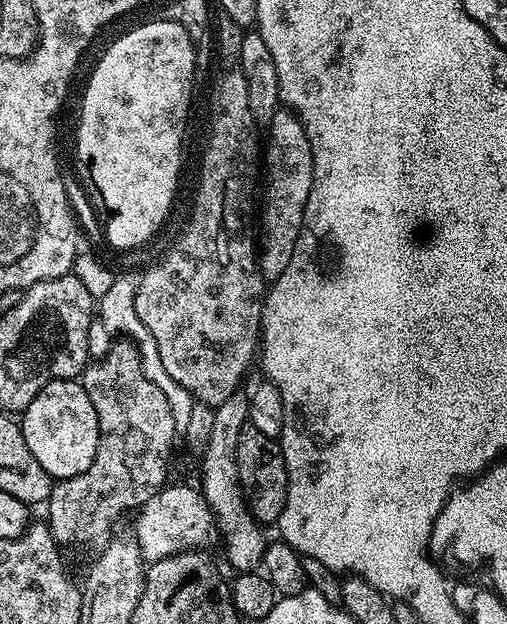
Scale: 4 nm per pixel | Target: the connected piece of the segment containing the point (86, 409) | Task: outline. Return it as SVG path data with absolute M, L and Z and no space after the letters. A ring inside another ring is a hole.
M76 379L52 380L43 386L43 390L35 394L31 406L20 413L19 423L23 430L23 442L27 442L39 466L43 466L54 481L69 480L91 466L99 442L99 422L84 384Z

